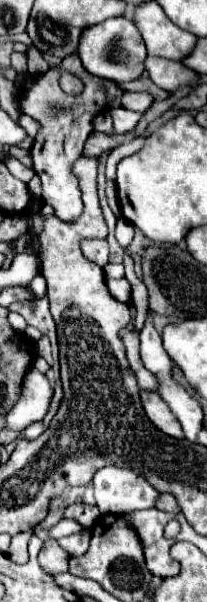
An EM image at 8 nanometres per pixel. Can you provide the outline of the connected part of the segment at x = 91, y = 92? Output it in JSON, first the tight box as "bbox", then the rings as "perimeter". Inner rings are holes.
{"bbox":[19,55,109,223],"perimeter":[[[71,55],[63,59],[59,67],[53,67],[47,73],[35,77],[31,89],[19,97],[19,105],[25,115],[31,115],[41,123],[41,129],[31,147],[31,157],[35,163],[35,173],[43,181],[43,201],[53,207],[55,217],[59,217],[65,223],[73,223],[83,213],[83,199],[79,179],[73,173],[73,163],[83,155],[83,145],[87,137],[93,133],[95,115],[109,109],[105,79],[85,71],[79,57]],[[63,71],[77,75],[85,83],[85,91],[81,95],[67,95],[59,87],[59,75]]]}

